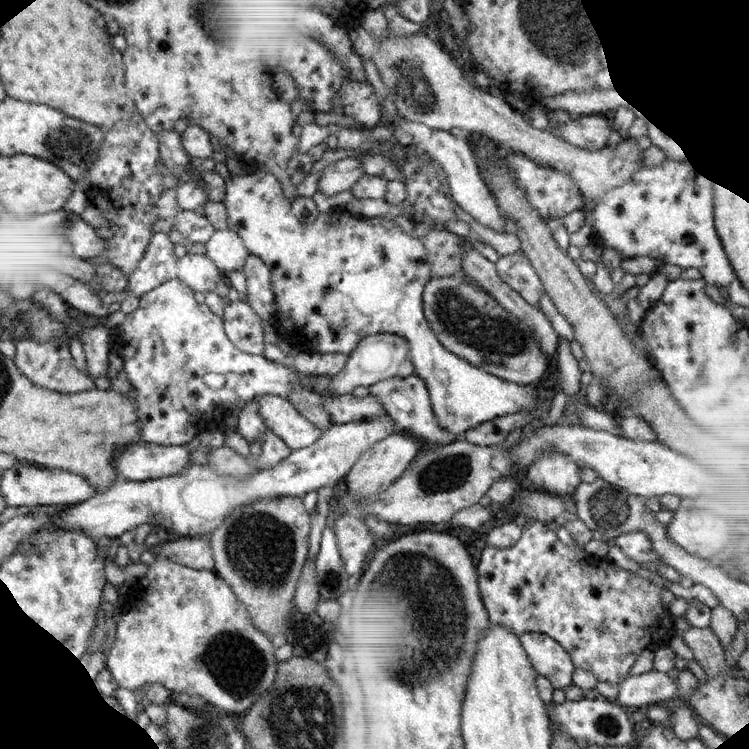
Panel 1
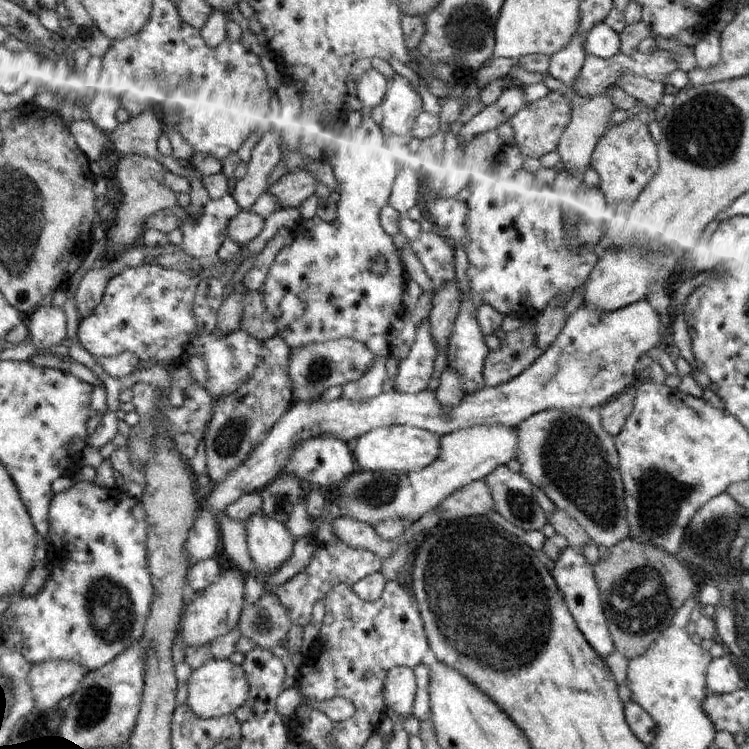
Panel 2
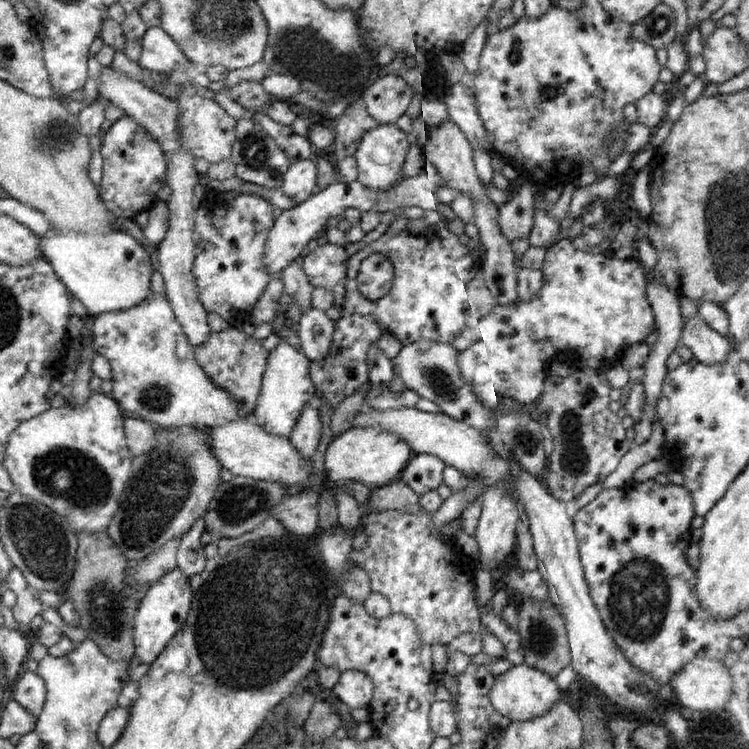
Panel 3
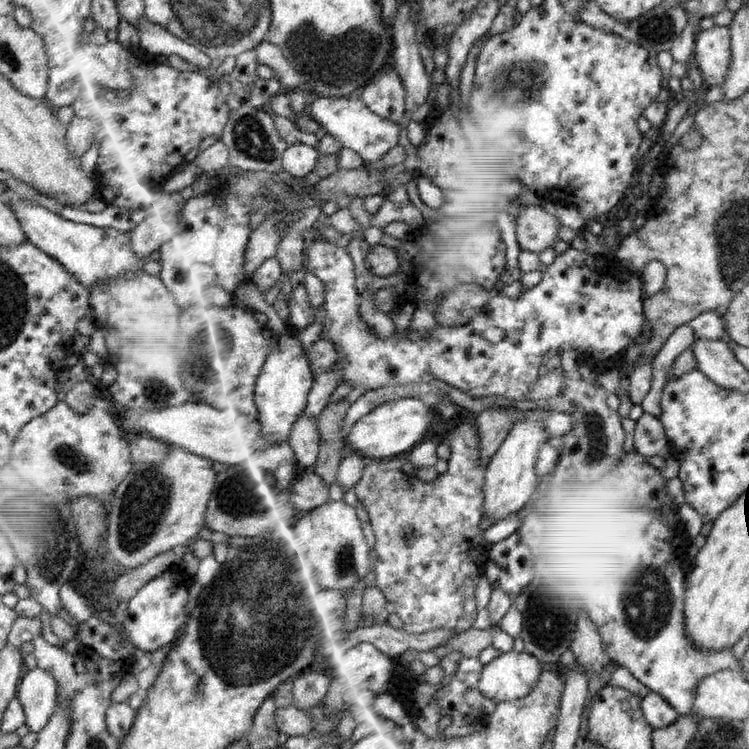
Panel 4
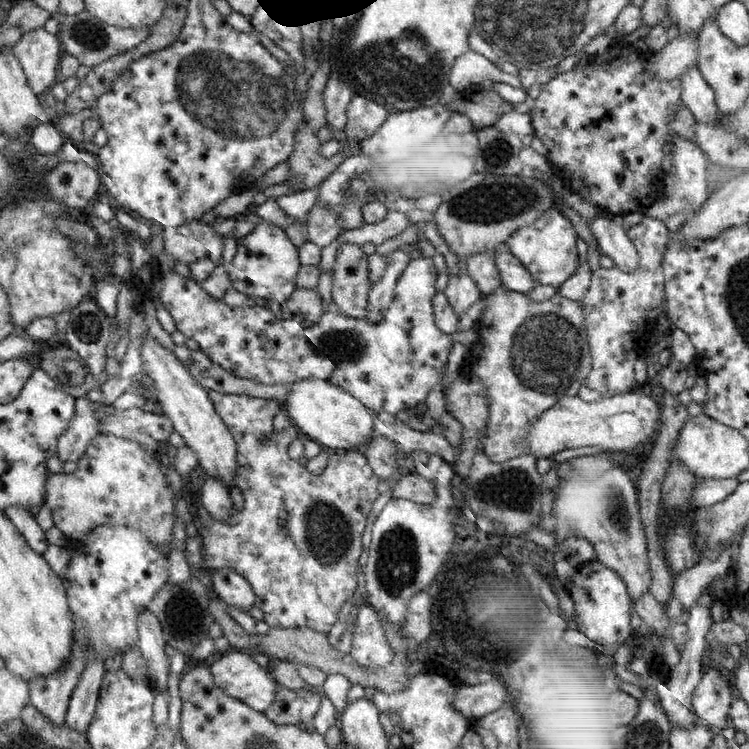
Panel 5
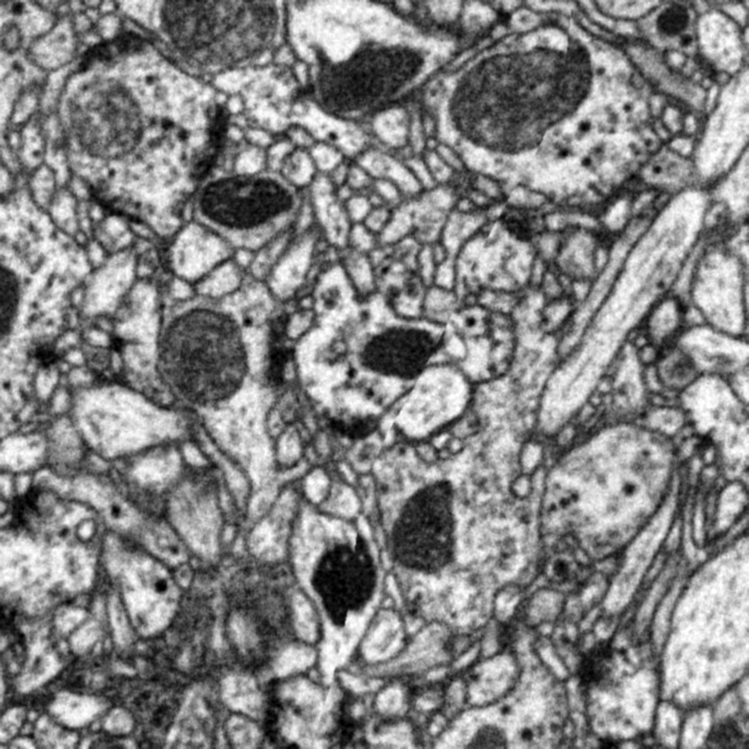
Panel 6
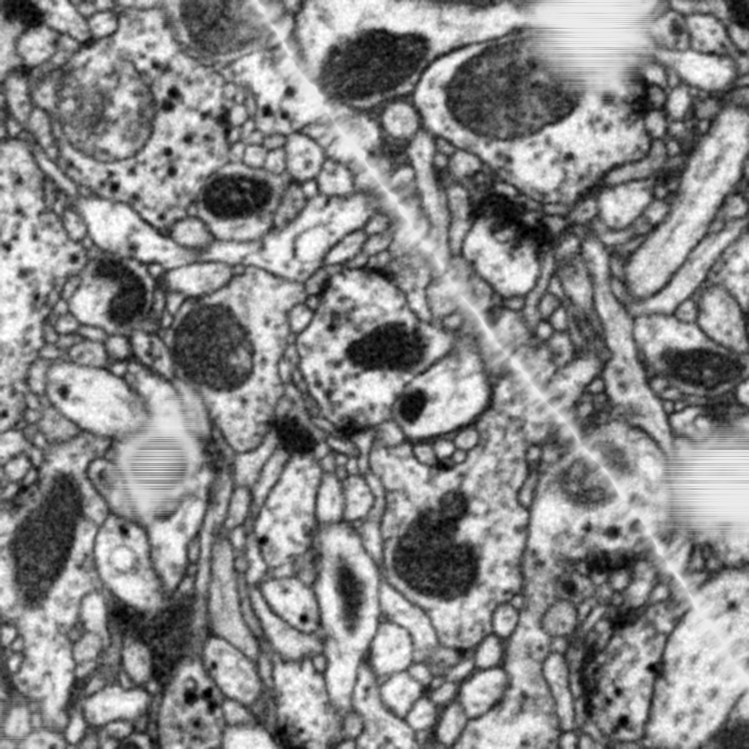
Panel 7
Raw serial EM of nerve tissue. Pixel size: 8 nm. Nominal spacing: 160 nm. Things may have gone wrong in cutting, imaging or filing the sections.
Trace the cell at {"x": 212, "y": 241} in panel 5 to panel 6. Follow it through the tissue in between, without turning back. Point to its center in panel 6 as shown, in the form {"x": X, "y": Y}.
{"x": 576, "y": 260}

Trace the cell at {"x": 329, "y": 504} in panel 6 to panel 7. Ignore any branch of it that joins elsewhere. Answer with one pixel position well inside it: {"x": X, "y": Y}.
{"x": 358, "y": 496}

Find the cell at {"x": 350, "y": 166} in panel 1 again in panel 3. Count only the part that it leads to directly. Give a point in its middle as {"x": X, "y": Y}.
{"x": 294, "y": 228}

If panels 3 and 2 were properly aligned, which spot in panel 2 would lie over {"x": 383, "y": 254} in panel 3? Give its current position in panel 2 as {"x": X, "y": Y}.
{"x": 363, "y": 244}

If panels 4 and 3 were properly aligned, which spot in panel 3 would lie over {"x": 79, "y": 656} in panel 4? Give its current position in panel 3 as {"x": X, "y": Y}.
{"x": 79, "y": 660}

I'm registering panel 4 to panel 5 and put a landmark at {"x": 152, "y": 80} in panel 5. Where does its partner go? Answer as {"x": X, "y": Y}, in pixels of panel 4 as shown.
{"x": 600, "y": 70}

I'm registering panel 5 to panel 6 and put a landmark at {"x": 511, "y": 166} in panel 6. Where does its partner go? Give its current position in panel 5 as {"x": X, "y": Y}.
{"x": 240, "y": 163}

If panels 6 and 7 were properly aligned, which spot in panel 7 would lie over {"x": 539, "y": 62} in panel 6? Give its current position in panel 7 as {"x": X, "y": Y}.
{"x": 540, "y": 51}

